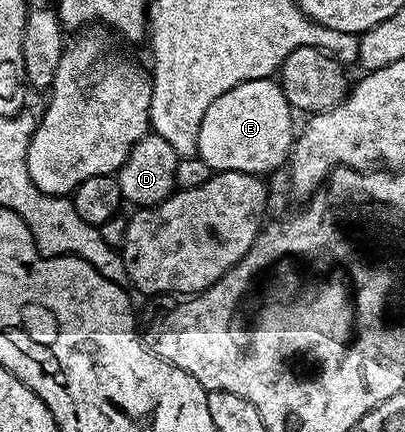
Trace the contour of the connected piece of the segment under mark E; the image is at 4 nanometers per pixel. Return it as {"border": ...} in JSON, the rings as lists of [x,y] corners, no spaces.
{"border":[[[272,78],[239,83],[214,100],[202,118],[198,132],[198,152],[214,172],[244,172],[263,175],[287,163],[296,125],[290,119],[294,110],[279,83]]]}

